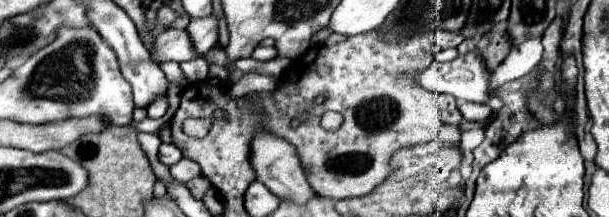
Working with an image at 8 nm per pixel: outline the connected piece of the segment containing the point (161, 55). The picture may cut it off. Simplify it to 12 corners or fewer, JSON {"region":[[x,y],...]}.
{"region":[[187,31],[157,33],[149,57],[165,61],[195,59]]}

